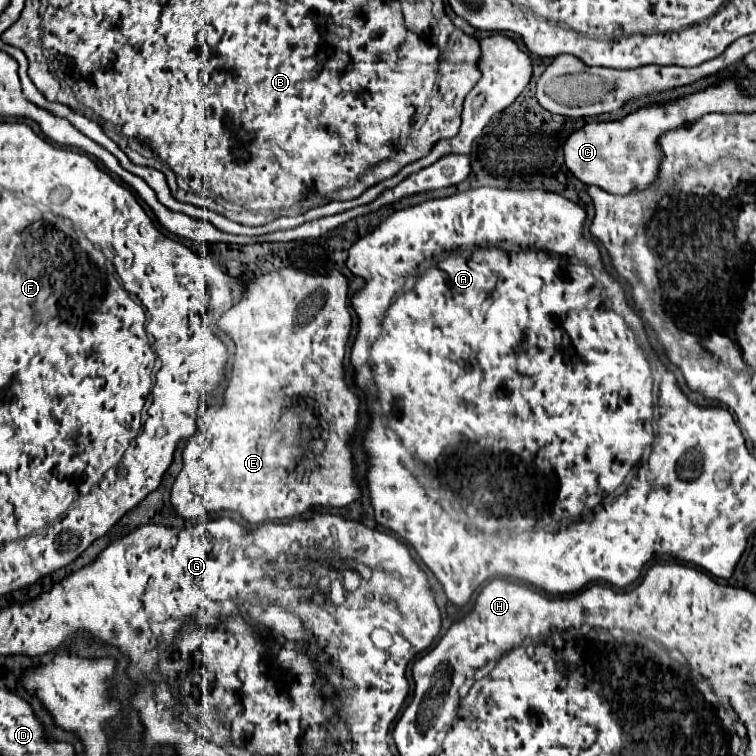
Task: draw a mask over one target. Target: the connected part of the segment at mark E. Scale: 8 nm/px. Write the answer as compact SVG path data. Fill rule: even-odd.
M297 269L273 271L247 285L243 299L235 307L231 307L231 313L225 313L219 319L219 325L231 333L237 345L235 363L237 373L243 375L241 381L251 383L249 387L253 387L255 383L255 389L251 393L225 393L223 405L217 409L209 427L189 437L183 451L183 469L175 477L171 489L171 503L177 515L181 515L183 519L205 521L211 513L239 511L241 517L249 523L265 523L297 517L309 507L343 507L345 503L355 501L359 497L359 491L355 489L353 481L351 453L347 441L349 433L357 425L357 397L347 389L343 381L343 355L351 329L351 315L347 311L347 279L337 271L331 271L325 277L309 275ZM301 397L319 407L319 431L311 435L311 441L325 441L323 453L311 451L311 459L315 459L315 471L311 471L311 475L307 475L307 471L295 471L295 467L289 467L291 459L303 457L285 457L287 453L281 447L279 435L279 429L283 427L283 407L289 407L291 401L297 401Z

